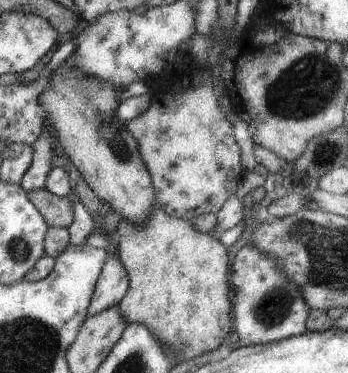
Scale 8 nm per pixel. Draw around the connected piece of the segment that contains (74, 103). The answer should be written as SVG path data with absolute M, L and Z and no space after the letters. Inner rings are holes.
M65 61L51 73L37 101L45 111L44 121L49 123L58 149L66 154L89 189L125 221L143 225L151 213L155 191L135 137L125 129L126 121L114 119L123 90L93 75L85 77L77 65Z

